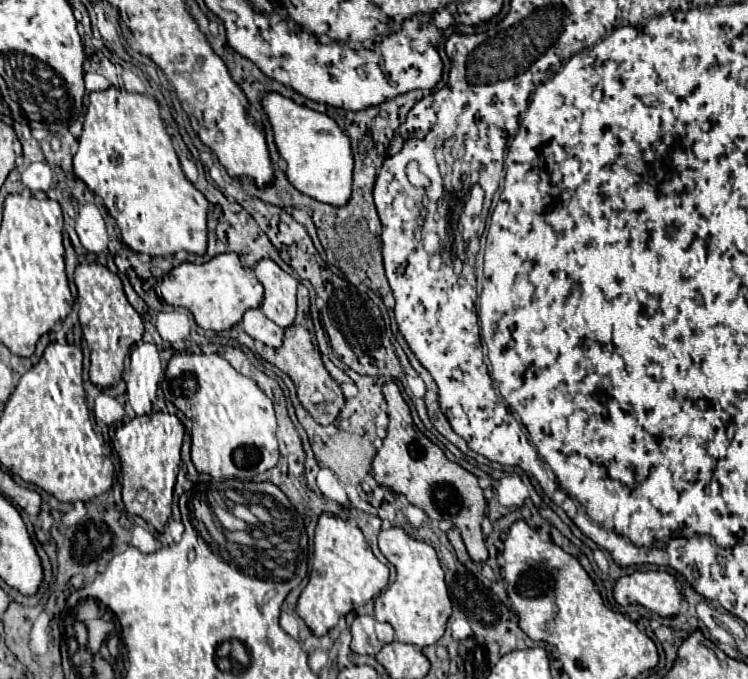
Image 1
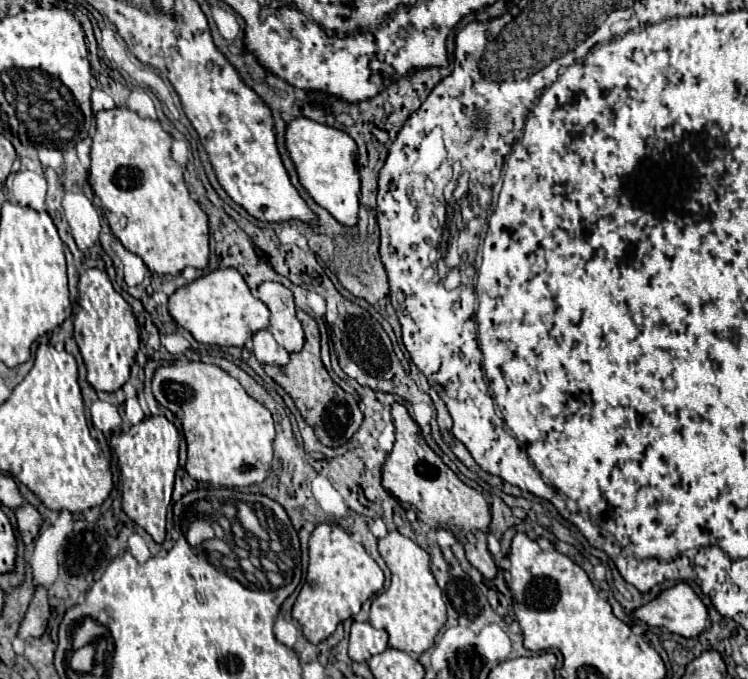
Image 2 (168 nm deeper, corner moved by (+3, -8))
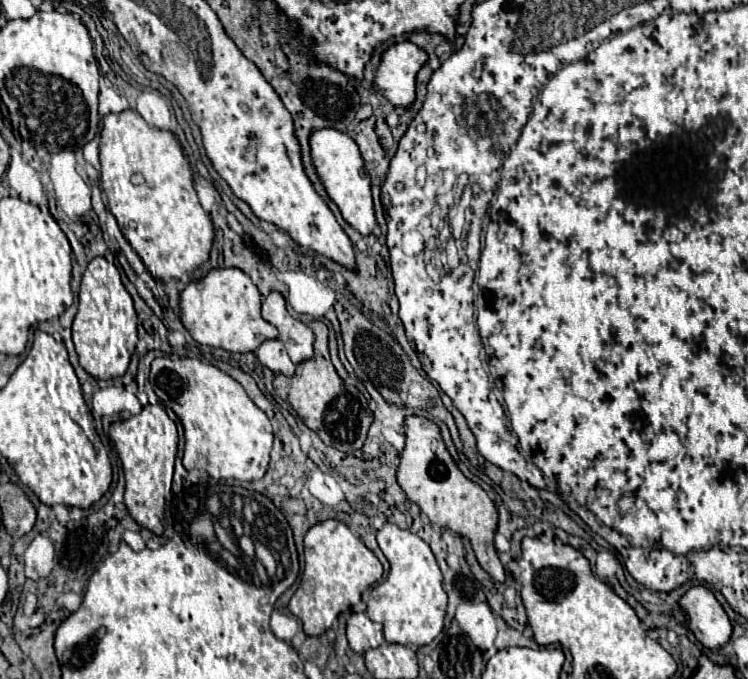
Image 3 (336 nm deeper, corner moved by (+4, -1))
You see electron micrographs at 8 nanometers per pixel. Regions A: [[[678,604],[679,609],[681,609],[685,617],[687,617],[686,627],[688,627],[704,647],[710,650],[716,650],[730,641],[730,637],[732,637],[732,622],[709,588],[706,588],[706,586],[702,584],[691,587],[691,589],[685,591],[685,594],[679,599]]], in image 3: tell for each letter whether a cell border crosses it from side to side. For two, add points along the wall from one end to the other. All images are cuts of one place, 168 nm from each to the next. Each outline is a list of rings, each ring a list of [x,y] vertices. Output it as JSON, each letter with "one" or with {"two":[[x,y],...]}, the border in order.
{"A":"one"}

